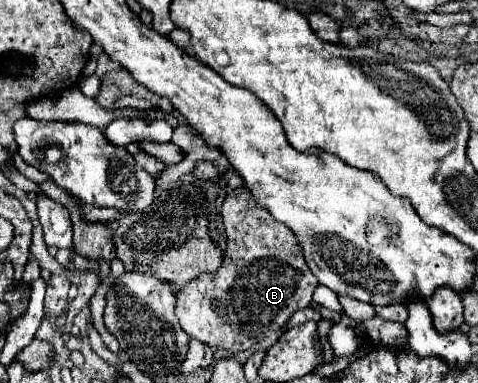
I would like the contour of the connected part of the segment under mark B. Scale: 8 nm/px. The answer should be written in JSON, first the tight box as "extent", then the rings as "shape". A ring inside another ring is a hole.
{"extent":[176,187,320,355],"shape":[[[244,187],[232,189],[226,195],[222,218],[228,241],[220,269],[212,275],[192,279],[190,285],[184,285],[176,293],[176,317],[180,327],[192,339],[232,355],[254,347],[282,329],[296,311],[310,305],[312,293],[320,285],[310,273],[294,233],[274,221],[266,207],[256,203],[258,201],[254,201],[252,193]]]}

